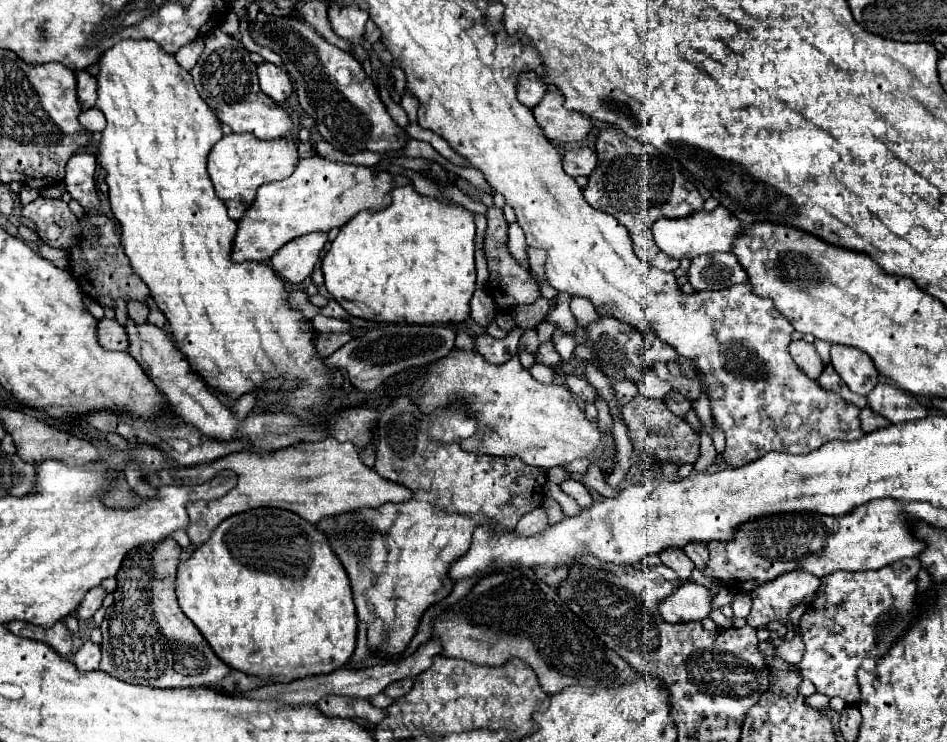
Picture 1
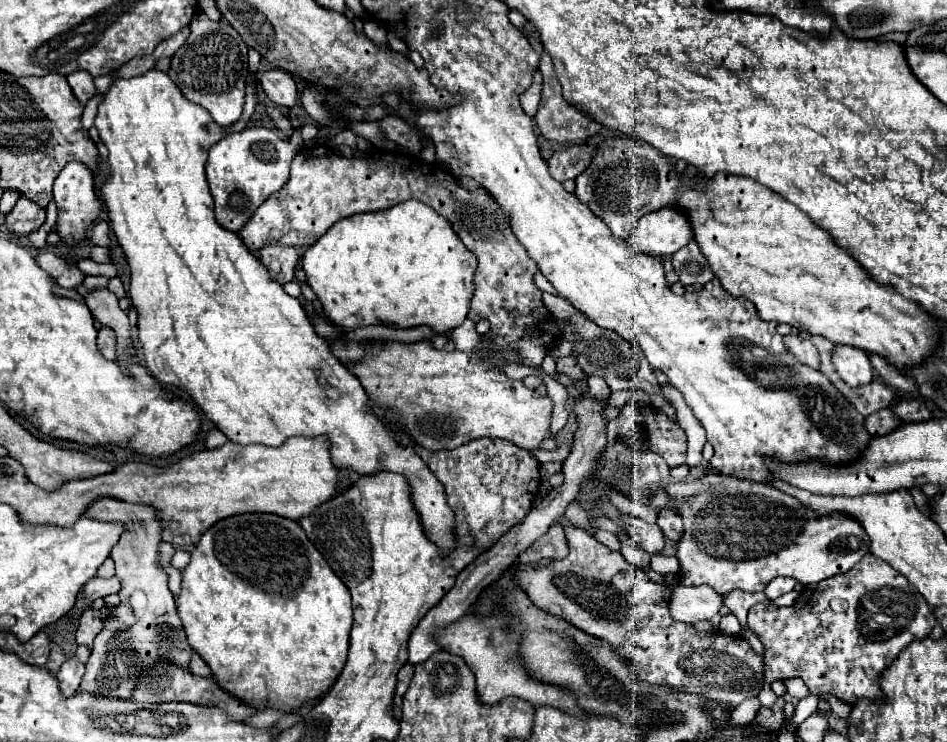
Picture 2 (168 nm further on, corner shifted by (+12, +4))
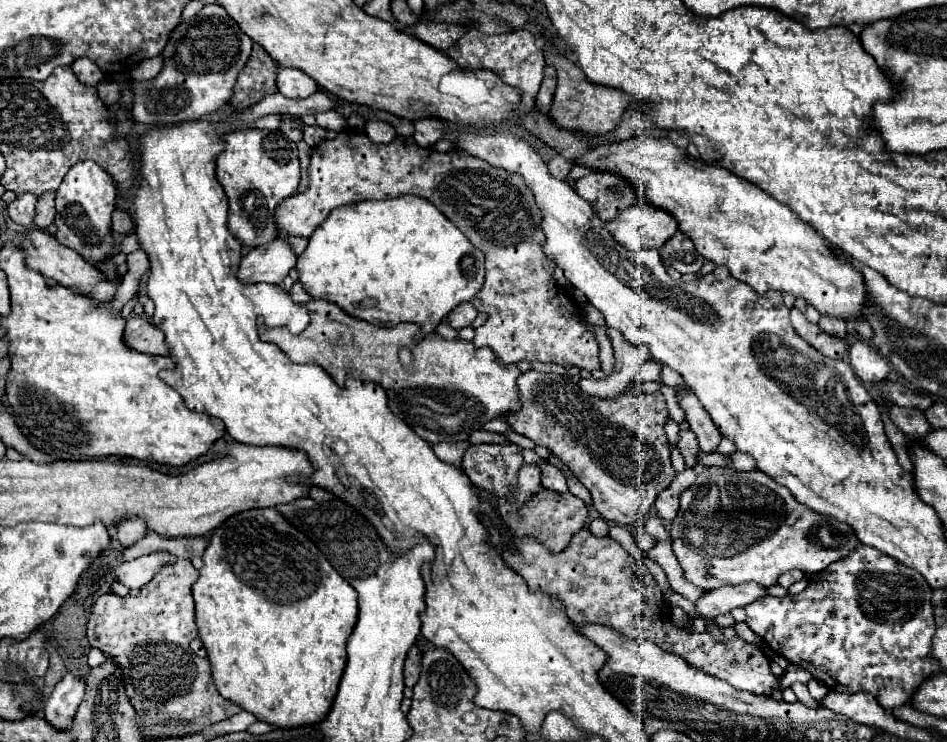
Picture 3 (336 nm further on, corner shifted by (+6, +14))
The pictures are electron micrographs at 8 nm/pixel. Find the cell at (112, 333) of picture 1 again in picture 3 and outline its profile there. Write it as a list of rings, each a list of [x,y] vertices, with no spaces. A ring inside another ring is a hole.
[[[141,317],[127,319],[123,343],[133,351],[141,351],[141,353],[149,353],[149,355],[165,355],[167,353],[167,347],[163,343],[163,333]]]

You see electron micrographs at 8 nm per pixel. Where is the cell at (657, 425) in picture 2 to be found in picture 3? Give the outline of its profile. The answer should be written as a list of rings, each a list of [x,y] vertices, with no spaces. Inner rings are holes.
[[[681,429],[679,431],[679,441],[677,441],[677,447],[685,459],[685,463],[689,467],[695,465],[695,455],[697,455],[697,437],[693,437],[693,431],[691,429]]]

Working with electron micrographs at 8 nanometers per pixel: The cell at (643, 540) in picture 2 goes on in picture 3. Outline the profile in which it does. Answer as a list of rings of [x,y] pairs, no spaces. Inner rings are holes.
[[[535,369],[523,373],[517,379],[517,387],[521,391],[521,411],[507,413],[509,425],[519,433],[545,445],[555,453],[573,473],[575,477],[589,489],[593,497],[595,509],[603,515],[603,519],[619,525],[632,525],[641,516],[649,513],[657,495],[661,493],[659,483],[671,483],[675,477],[675,469],[669,459],[667,437],[663,431],[663,421],[669,417],[665,409],[665,397],[661,393],[623,393],[613,401],[595,399],[585,395],[577,383],[565,379],[555,373],[539,373]]]

